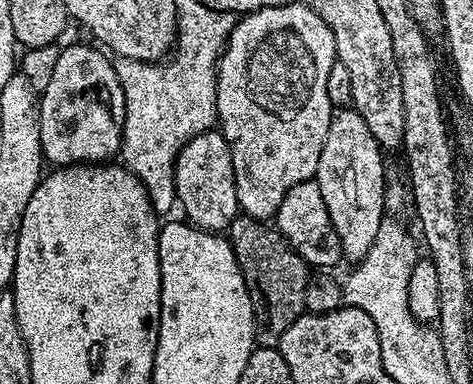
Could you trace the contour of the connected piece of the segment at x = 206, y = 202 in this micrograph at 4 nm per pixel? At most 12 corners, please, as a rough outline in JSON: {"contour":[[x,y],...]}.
{"contour":[[222,132],[185,143],[175,195],[196,229],[240,216],[231,142]]}

